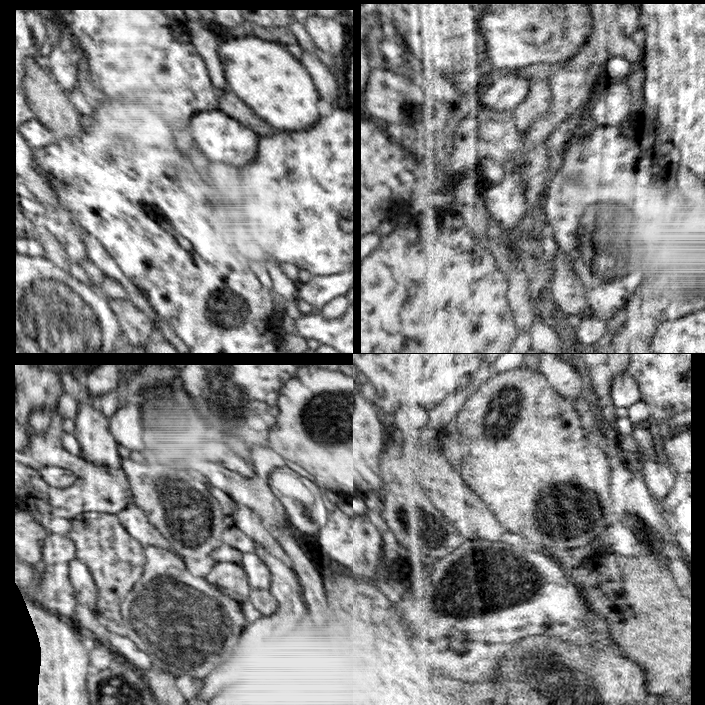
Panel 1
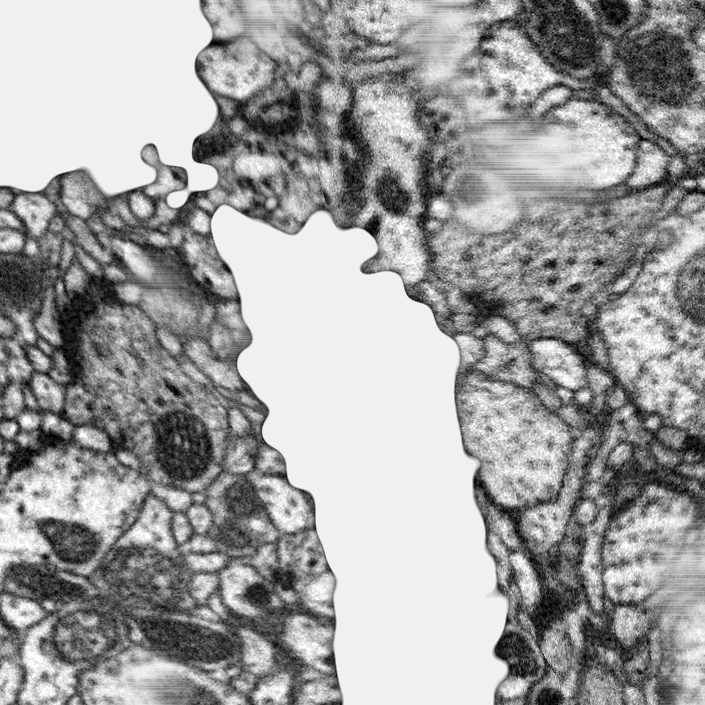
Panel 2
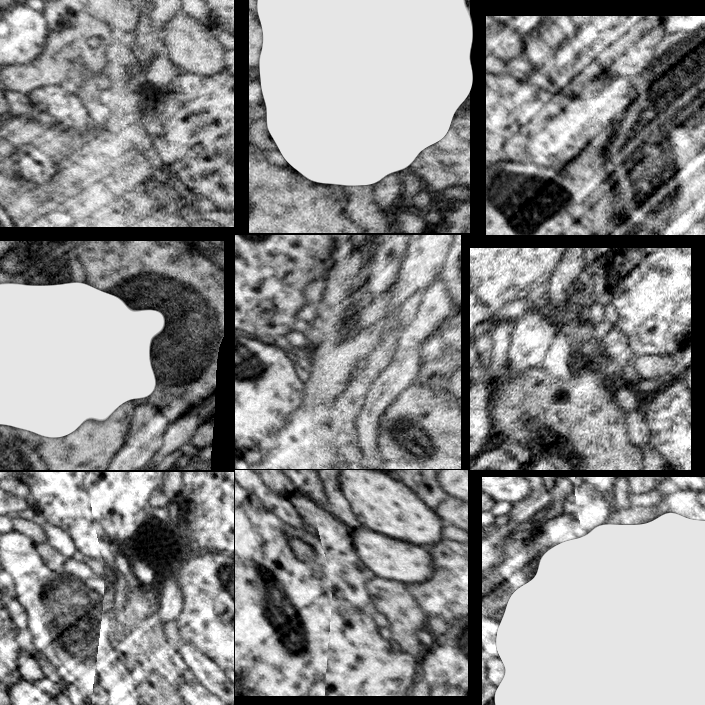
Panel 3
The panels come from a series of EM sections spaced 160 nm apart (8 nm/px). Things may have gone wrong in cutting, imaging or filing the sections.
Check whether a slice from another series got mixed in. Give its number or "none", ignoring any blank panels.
none

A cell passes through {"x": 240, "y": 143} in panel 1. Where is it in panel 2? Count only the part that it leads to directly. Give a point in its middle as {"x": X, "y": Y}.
{"x": 240, "y": 70}

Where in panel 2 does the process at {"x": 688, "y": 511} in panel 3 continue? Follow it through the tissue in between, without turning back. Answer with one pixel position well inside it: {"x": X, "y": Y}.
{"x": 286, "y": 504}

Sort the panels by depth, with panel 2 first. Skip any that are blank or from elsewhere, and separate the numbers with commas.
2, 3, 1

